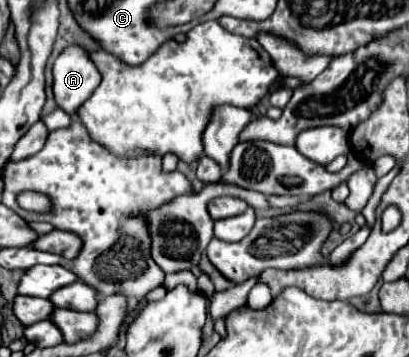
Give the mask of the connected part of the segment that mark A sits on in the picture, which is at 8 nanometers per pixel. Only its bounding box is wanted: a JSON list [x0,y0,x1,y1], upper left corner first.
[53,45,101,115]

